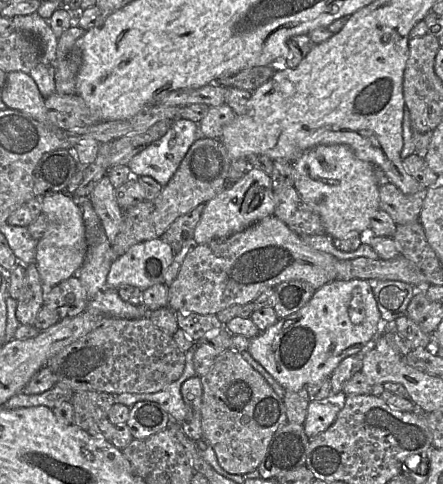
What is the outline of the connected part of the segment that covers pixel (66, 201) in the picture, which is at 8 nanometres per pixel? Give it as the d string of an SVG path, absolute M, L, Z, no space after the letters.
M67 192L48 193L40 200L42 213L48 218L48 227L37 244L36 265L45 292L77 275L84 263L88 242L81 207L72 195Z

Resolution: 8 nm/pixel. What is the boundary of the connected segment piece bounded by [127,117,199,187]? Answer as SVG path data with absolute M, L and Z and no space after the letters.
M177 117L164 136L136 154L127 166L133 177L149 176L165 187L198 137L196 123Z

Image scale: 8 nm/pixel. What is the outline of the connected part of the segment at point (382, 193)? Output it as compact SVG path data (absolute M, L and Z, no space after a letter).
M390 182L379 187L379 209L387 212L397 225L419 221L423 200L423 192L404 194Z

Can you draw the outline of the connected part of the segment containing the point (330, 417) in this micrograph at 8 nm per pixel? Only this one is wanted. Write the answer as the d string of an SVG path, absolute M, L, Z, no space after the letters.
M332 394L327 399L310 401L307 416L303 423L308 438L314 438L327 430L337 418L342 408L343 394Z

